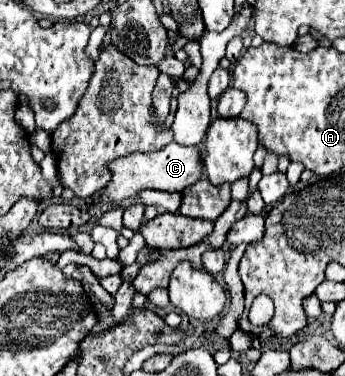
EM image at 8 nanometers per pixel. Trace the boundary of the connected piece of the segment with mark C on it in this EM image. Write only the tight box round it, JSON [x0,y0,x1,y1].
[101,141,203,205]

